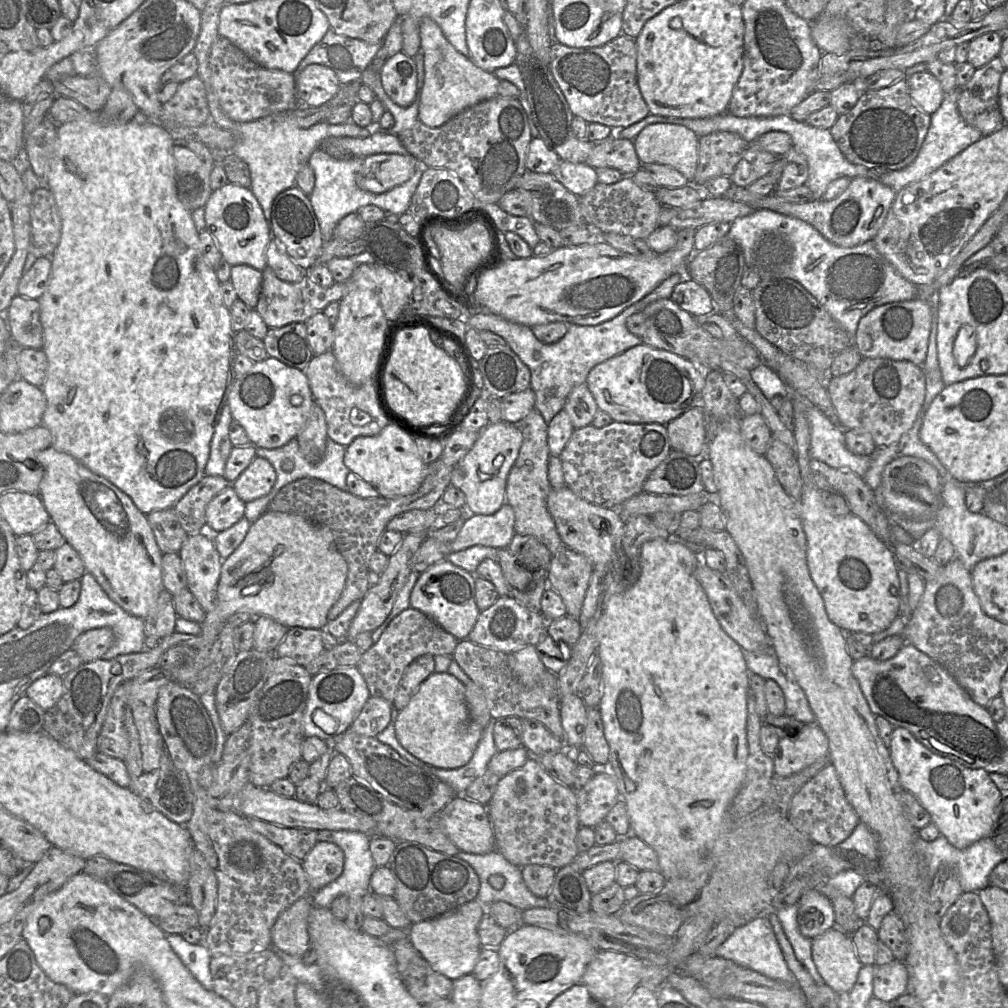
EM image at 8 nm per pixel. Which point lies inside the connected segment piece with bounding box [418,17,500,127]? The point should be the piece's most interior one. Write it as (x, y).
(452, 82)

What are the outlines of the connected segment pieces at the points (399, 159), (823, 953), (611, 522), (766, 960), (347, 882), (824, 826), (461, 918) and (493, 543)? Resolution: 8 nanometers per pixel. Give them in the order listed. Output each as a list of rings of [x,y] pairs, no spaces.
[[[375,154],[364,158],[356,176],[357,186],[364,191],[382,194],[408,181],[418,169],[419,161],[411,154]]]
[[[830,928],[812,939],[812,960],[826,985],[835,992],[850,992],[863,966],[856,954],[852,936],[840,928]]]
[[[567,486],[552,488],[546,504],[565,546],[586,556],[592,562],[593,570],[605,571],[606,574],[613,557],[613,549],[619,547],[624,533],[625,519],[619,510],[590,503],[577,496]]]
[[[758,916],[734,932],[716,949],[716,956],[729,959],[736,964],[757,971],[761,975],[796,987],[796,980],[789,970],[773,931],[768,916]]]
[[[320,830],[318,841],[336,844],[344,853],[344,868],[342,874],[333,882],[313,893],[313,906],[330,908],[332,901],[340,895],[360,895],[364,897],[370,890],[370,879],[376,869],[376,863],[370,851],[371,838],[357,831]]]
[[[832,764],[820,769],[793,795],[788,818],[811,841],[824,846],[837,846],[852,834],[859,823],[859,818],[848,802]]]
[[[475,899],[437,918],[413,923],[409,927],[409,940],[434,971],[451,981],[472,974],[482,948],[477,929],[485,910]]]
[[[507,502],[493,514],[472,515],[450,543],[450,551],[457,552],[474,545],[507,548],[515,534],[514,523],[514,510]]]

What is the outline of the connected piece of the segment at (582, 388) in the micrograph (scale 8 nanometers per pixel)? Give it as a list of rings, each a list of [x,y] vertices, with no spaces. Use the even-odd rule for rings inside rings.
[[[586,382],[575,386],[567,396],[564,410],[575,429],[592,424],[598,405]]]

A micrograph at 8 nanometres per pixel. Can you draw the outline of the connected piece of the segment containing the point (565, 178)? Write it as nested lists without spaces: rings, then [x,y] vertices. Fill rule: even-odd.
[[[561,161],[551,174],[578,197],[584,196],[598,183],[597,170],[586,163]]]

